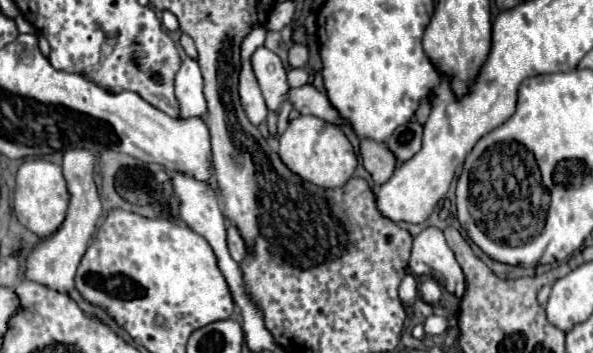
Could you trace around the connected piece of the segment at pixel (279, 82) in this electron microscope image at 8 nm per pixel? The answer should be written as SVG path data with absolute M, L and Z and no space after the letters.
M265 46L257 48L251 56L251 64L255 76L259 80L259 88L267 102L267 108L279 114L279 108L289 100L289 84L287 84L287 70L277 54L267 50Z

